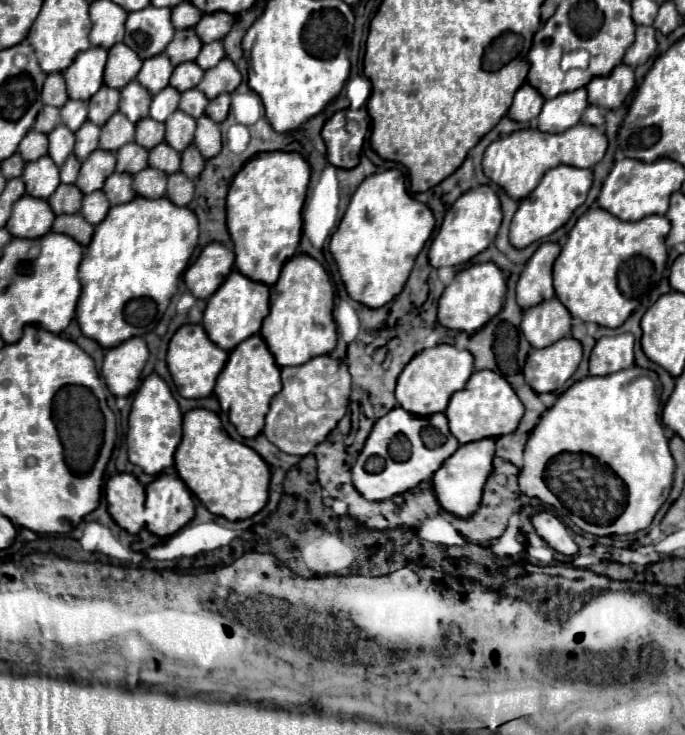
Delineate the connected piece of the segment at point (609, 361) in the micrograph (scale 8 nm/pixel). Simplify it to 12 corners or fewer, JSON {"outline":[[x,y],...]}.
{"outline":[[634,335],[598,339],[590,375],[634,365]]}

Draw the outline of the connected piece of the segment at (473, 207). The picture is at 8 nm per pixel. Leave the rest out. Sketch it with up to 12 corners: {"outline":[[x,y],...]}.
{"outline":[[488,185],[462,193],[430,245],[430,265],[462,265],[502,221]]}

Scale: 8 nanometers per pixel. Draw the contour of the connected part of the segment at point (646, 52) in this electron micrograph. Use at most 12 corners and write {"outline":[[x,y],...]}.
{"outline":[[636,27],[636,39],[624,55],[630,67],[656,51],[654,27]]}

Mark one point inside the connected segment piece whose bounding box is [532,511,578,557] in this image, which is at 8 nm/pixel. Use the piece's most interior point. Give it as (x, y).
(547, 526)

